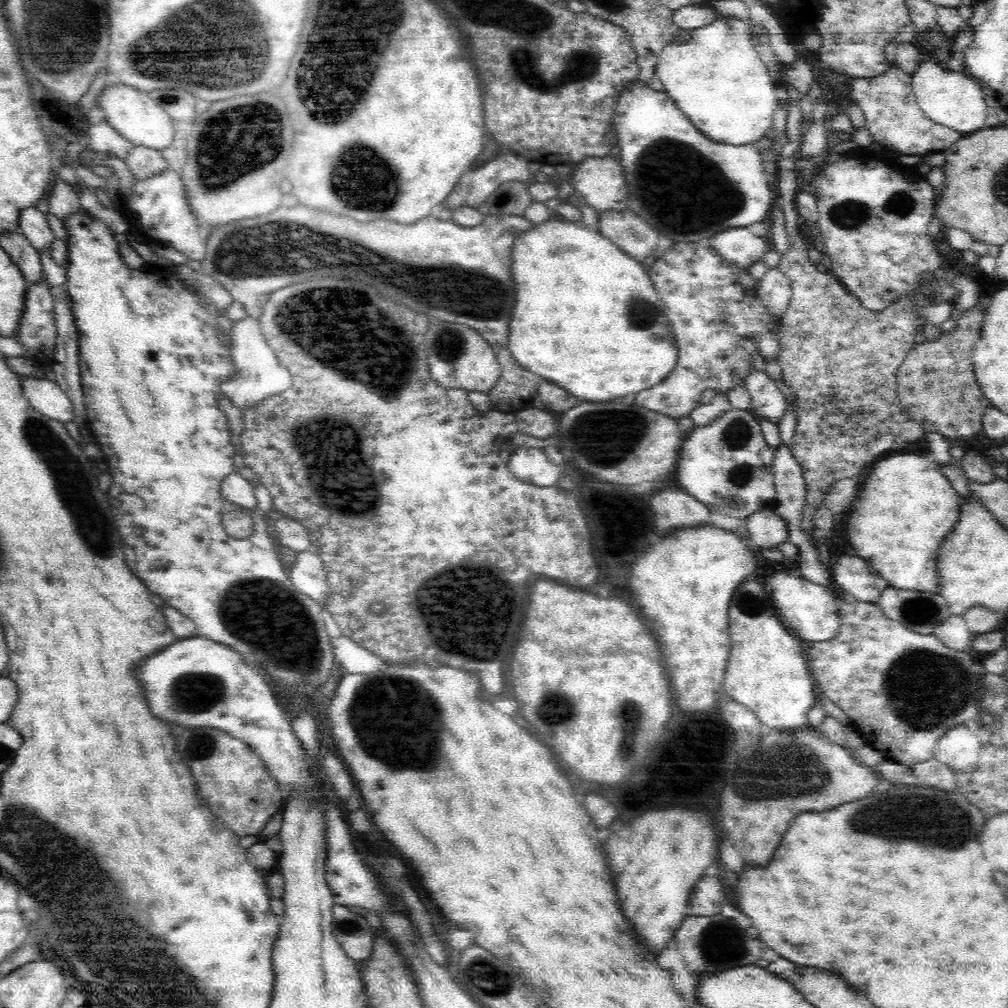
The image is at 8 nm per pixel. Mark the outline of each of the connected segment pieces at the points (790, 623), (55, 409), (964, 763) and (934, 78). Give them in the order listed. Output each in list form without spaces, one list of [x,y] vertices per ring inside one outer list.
[[[784,572],[765,580],[765,586],[771,595],[772,603],[783,625],[804,642],[824,642],[834,638],[840,632],[840,601],[834,592],[826,586],[816,584],[804,576],[796,577]]]
[[[26,376],[22,377],[21,385],[32,408],[43,416],[62,422],[75,420],[73,404],[56,381]]]
[[[958,725],[939,738],[934,758],[947,764],[956,774],[969,773],[978,764],[983,744],[978,732]]]
[[[923,62],[911,75],[911,79],[918,106],[930,120],[964,135],[976,133],[976,130],[984,128],[988,116],[984,93],[982,87],[967,73],[950,71],[933,62]]]

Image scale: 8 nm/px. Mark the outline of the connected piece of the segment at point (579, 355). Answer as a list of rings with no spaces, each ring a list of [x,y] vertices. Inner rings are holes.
[[[548,220],[541,224],[536,224],[536,228],[526,230],[520,234],[514,242],[512,250],[512,278],[516,289],[516,302],[512,308],[510,318],[510,332],[508,332],[508,348],[512,356],[520,366],[534,375],[557,384],[560,388],[567,390],[570,394],[580,398],[580,400],[590,400],[590,402],[608,402],[620,396],[628,394],[638,394],[642,390],[648,390],[662,382],[677,364],[678,349],[671,331],[670,321],[666,316],[665,304],[660,295],[656,292],[648,270],[644,266],[618,248],[609,238],[602,236],[598,230],[578,225],[576,222],[564,220]]]

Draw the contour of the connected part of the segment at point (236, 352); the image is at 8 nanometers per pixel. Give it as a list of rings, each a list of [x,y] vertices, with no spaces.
[[[248,317],[233,322],[232,339],[227,341],[235,375],[220,383],[221,392],[240,410],[259,405],[265,398],[293,386],[293,376],[278,360],[261,332],[259,319]]]

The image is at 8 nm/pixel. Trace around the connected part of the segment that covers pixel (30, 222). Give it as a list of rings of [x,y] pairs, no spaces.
[[[36,206],[24,208],[20,212],[19,229],[38,252],[50,249],[54,244],[53,230],[46,221],[46,216],[38,211]]]

